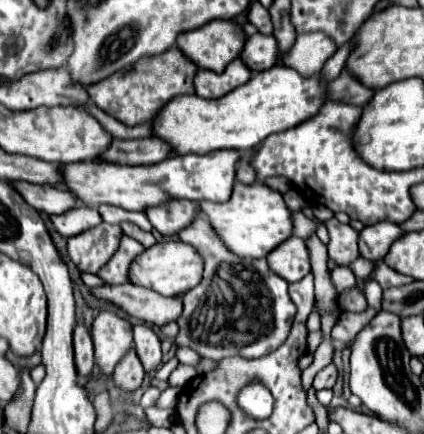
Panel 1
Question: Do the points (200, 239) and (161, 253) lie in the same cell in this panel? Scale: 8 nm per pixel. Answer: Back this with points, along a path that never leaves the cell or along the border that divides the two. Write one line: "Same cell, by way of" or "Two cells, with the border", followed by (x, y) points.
Two cells, with the border (176, 238), (186, 242), (187, 245), (194, 246), (204, 257), (204, 275), (200, 284), (193, 290), (186, 292), (182, 297)

